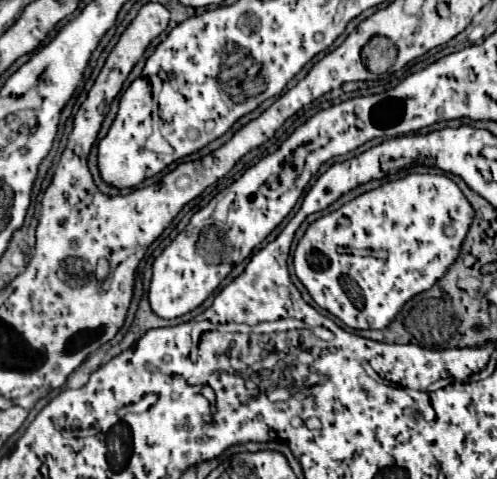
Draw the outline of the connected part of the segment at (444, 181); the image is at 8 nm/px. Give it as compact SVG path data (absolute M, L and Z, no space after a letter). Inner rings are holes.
M407 174L405 178L385 182L379 188L343 204L341 210L315 220L295 248L295 274L309 290L311 298L349 328L383 330L397 318L407 300L429 290L445 276L451 264L455 264L459 258L459 244L465 240L473 218L470 202L445 174ZM341 216L351 220L349 228L339 222ZM445 226L453 226L455 234L451 238L443 234Z

